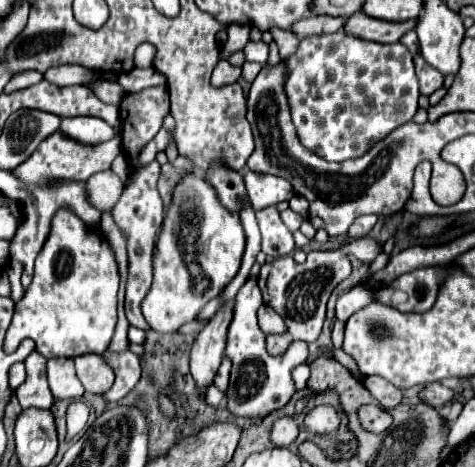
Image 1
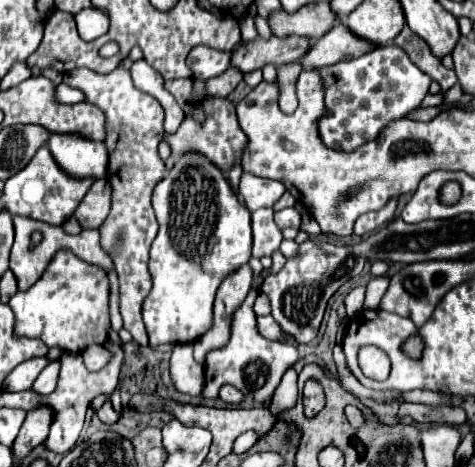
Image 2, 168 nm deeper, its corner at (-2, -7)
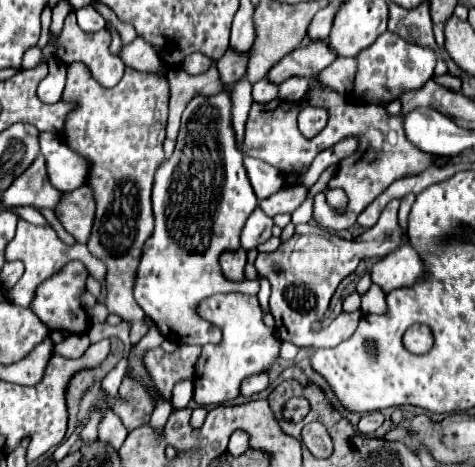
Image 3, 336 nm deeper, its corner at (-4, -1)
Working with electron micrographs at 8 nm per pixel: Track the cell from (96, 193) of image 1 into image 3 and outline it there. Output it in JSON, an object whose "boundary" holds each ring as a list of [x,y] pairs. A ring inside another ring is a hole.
{"boundary":[[[80,186],[72,192],[62,194],[54,214],[64,230],[76,238],[76,242],[86,244],[92,230],[94,208],[96,204],[92,202],[92,192],[88,190],[88,186]]]}

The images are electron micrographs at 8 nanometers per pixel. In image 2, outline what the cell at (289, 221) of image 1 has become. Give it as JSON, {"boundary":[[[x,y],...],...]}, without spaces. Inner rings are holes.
{"boundary":[[[286,208],[286,210],[276,212],[276,214],[274,214],[274,220],[276,220],[276,224],[278,224],[282,230],[284,230],[284,228],[296,228],[296,230],[300,230],[300,222],[302,222],[296,208]]]}

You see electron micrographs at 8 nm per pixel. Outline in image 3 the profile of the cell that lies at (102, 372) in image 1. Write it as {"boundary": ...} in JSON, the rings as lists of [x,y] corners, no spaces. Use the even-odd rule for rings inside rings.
{"boundary":[[[108,410],[108,414],[104,414],[104,422],[100,422],[98,432],[100,432],[100,440],[104,444],[110,444],[114,450],[118,450],[124,444],[126,434],[128,434],[124,424],[120,422],[120,418],[112,410]]]}

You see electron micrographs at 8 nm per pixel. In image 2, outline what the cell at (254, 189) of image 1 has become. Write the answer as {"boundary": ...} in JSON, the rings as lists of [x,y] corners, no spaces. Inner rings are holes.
{"boundary":[[[242,174],[240,178],[240,196],[246,202],[246,208],[250,212],[258,208],[270,208],[274,206],[280,196],[286,192],[284,184],[278,180],[268,180],[268,178],[258,178],[254,174]]]}

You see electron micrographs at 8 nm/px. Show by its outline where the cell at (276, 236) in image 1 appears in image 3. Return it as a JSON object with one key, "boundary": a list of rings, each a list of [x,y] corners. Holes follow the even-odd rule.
{"boundary":[[[256,208],[250,214],[250,218],[240,234],[240,244],[244,246],[244,250],[256,248],[258,244],[266,242],[272,236],[272,226],[274,226],[274,220],[270,216],[266,216],[260,208]]]}

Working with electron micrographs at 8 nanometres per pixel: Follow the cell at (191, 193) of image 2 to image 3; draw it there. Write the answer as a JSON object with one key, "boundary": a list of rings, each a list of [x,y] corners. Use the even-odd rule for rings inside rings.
{"boundary":[[[228,92],[196,96],[182,114],[176,150],[156,170],[152,188],[154,232],[146,240],[134,278],[134,300],[154,320],[166,340],[174,344],[218,344],[222,332],[196,314],[196,304],[212,294],[258,294],[259,280],[230,282],[224,278],[218,256],[226,248],[240,246],[240,232],[258,206],[248,182],[234,128]]]}

